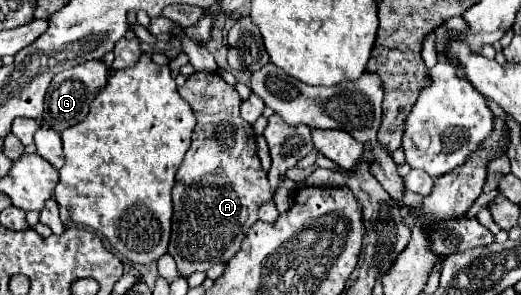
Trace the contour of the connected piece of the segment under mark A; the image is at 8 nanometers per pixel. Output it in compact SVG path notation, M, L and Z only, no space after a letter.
M194 72L180 88L180 96L196 114L196 128L172 188L174 216L168 254L174 256L178 274L188 278L212 264L226 264L240 250L240 244L258 220L258 208L272 200L268 176L256 154L252 126L240 116L240 96L218 72Z

